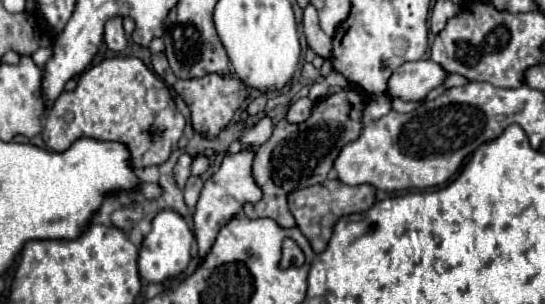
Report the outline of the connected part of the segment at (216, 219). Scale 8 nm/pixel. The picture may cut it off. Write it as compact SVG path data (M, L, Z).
M242 148L238 154L226 154L222 158L220 168L204 182L204 190L200 194L200 200L198 200L196 212L194 212L194 226L196 226L196 236L198 236L198 256L200 258L204 258L208 254L220 228L226 226L244 204L248 204L248 202L256 204L262 198L262 190L252 176L252 160L254 160L252 148Z

